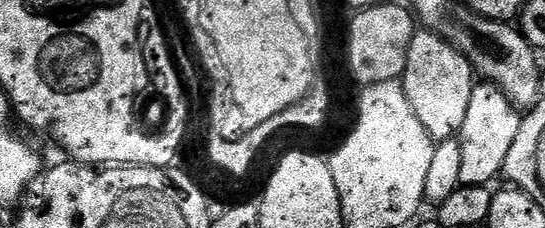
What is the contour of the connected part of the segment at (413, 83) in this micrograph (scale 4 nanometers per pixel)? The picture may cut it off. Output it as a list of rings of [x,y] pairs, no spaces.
[[[418,31],[413,37],[404,76],[399,83],[405,89],[405,97],[423,130],[435,142],[452,140],[460,133],[467,105],[475,87],[475,68],[467,62],[462,52],[456,52],[442,36],[433,32]]]

